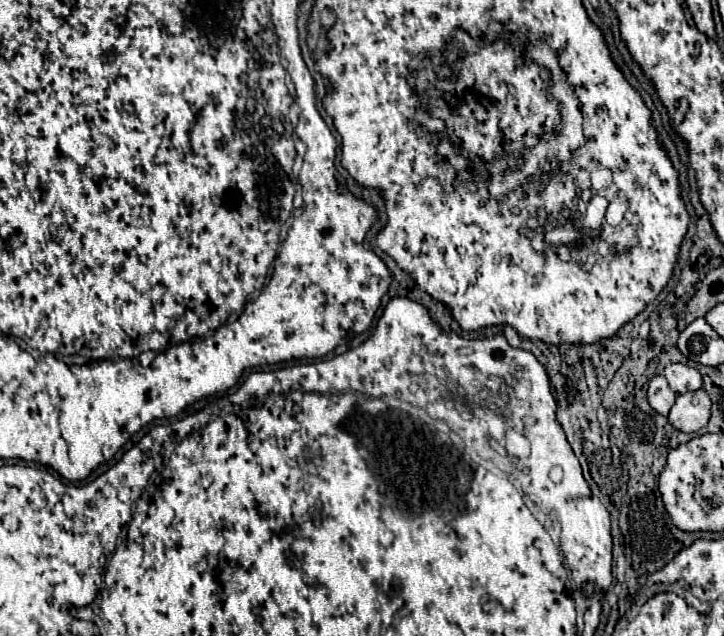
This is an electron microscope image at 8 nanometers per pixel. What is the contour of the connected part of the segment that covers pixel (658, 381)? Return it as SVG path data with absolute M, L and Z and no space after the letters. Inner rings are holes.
M656 375L650 381L650 387L648 387L648 403L650 403L650 407L654 411L658 411L660 415L668 415L674 401L676 401L676 393L670 389L666 377Z

